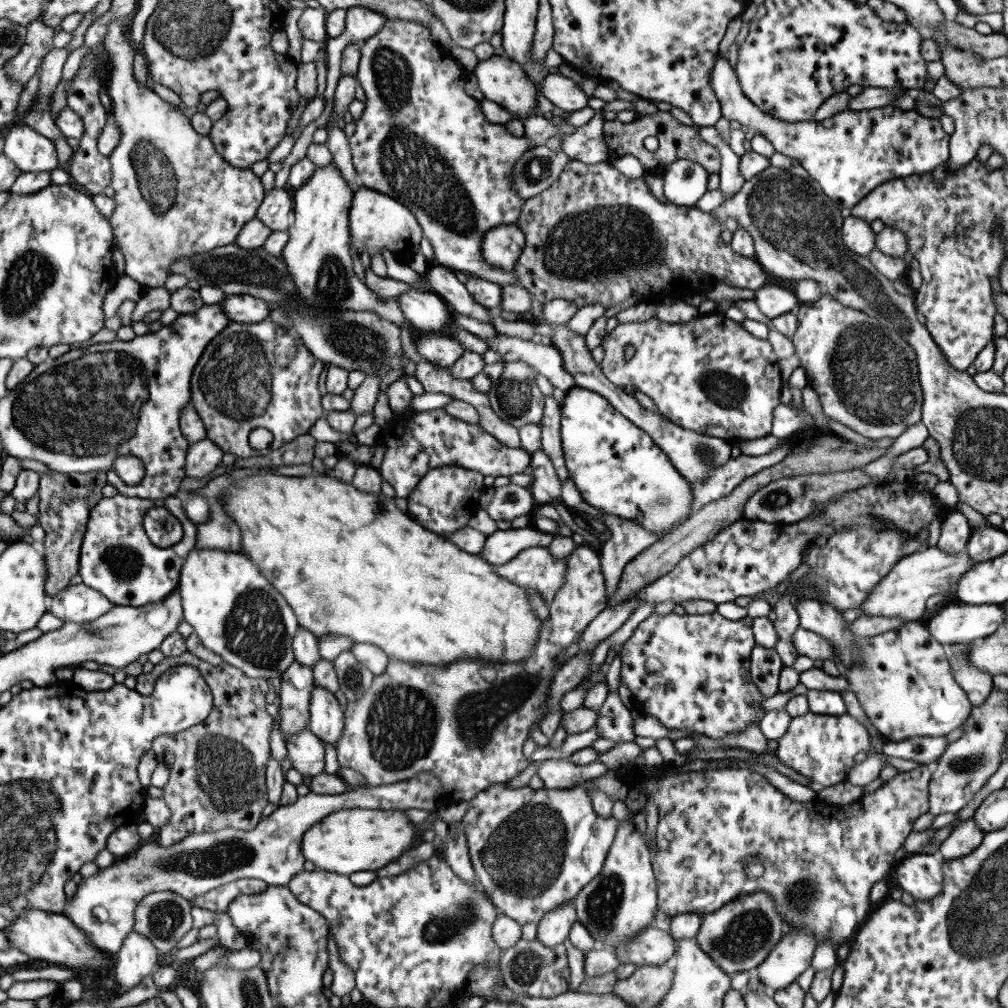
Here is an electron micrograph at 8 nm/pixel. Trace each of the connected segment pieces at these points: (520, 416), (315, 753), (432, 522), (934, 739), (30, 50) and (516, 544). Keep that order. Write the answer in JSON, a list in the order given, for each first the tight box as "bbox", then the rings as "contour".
[{"bbox":[486,362,544,429],"contour":[[[523,362],[503,363],[503,370],[499,378],[494,380],[486,393],[491,411],[499,420],[516,429],[525,426],[525,424],[539,424],[542,417],[544,397],[534,384],[535,374],[537,372]]]},{"bbox":[285,727,323,778],"contour":[[[305,727],[296,734],[285,738],[286,757],[291,766],[302,776],[312,778],[323,771],[323,745],[320,740]]]},{"bbox":[406,465,485,538],"contour":[[[455,465],[433,468],[419,479],[415,488],[412,488],[410,494],[406,496],[406,514],[421,528],[445,538],[445,535],[450,535],[458,528],[463,528],[468,518],[471,518],[479,508],[479,496],[485,489],[482,480],[483,476],[479,473],[455,467]]]},{"bbox":[880,736,946,766],"contour":[[[913,736],[899,742],[885,742],[880,751],[884,756],[932,766],[946,746],[944,736]]]},{"bbox":[4,14,55,85],"contour":[[[44,14],[27,28],[28,36],[20,54],[4,64],[7,74],[23,85],[38,73],[38,68],[43,64],[47,54],[55,48],[53,44],[55,28],[46,24]]]},{"bbox":[479,525,554,566],"contour":[[[532,525],[518,529],[496,529],[486,536],[479,556],[490,565],[499,566],[529,547],[545,547],[554,539],[552,533],[544,533]]]}]

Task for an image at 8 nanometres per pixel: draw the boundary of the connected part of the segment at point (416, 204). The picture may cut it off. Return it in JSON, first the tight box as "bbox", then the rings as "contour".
{"bbox":[348,19,634,287],"contour":[[[387,19],[382,24],[382,27],[373,35],[370,36],[365,42],[360,45],[360,57],[358,60],[358,69],[355,74],[356,82],[359,88],[362,88],[364,92],[365,100],[363,102],[364,109],[361,117],[355,122],[354,132],[350,138],[348,138],[348,148],[350,151],[351,162],[354,171],[359,175],[359,180],[365,188],[375,189],[382,195],[389,196],[393,200],[401,203],[405,208],[409,209],[409,212],[413,214],[422,230],[422,235],[431,243],[434,250],[434,264],[439,264],[440,266],[446,267],[451,271],[463,272],[467,276],[479,277],[487,282],[491,281],[498,284],[500,287],[503,285],[519,285],[518,278],[514,276],[511,270],[501,270],[500,268],[492,268],[490,264],[482,259],[482,251],[480,244],[482,243],[482,236],[486,234],[490,228],[497,227],[500,224],[511,224],[514,223],[519,216],[519,211],[522,208],[522,198],[516,195],[516,190],[512,187],[512,182],[510,182],[511,169],[513,163],[521,154],[526,150],[535,148],[536,146],[541,146],[547,144],[547,140],[551,138],[557,138],[559,140],[559,146],[561,150],[565,153],[569,160],[577,160],[583,164],[595,164],[599,162],[607,162],[609,159],[609,154],[607,152],[607,147],[605,146],[603,140],[603,122],[602,114],[604,111],[622,111],[622,110],[634,110],[633,104],[621,99],[614,99],[610,102],[606,102],[601,110],[596,110],[595,114],[588,120],[587,124],[575,128],[574,132],[569,135],[564,135],[559,130],[559,121],[555,119],[547,120],[544,117],[537,117],[536,115],[531,115],[525,119],[525,130],[523,135],[519,138],[515,137],[508,128],[503,125],[493,125],[491,122],[487,122],[483,116],[482,110],[480,109],[479,101],[476,101],[471,96],[468,96],[465,91],[463,91],[463,84],[465,81],[464,70],[459,66],[453,65],[449,60],[448,55],[444,50],[438,46],[433,39],[431,39],[430,31],[425,28],[421,23],[408,20],[399,19]]]}

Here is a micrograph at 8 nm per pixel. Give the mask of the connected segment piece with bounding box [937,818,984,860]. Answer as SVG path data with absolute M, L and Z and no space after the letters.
M971 818L963 820L949 832L943 842L937 844L937 853L945 860L967 856L982 842L983 834L975 828Z

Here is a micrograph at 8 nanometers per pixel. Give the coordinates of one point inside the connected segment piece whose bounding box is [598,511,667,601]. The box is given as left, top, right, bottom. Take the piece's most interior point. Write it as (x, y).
(627, 539)

